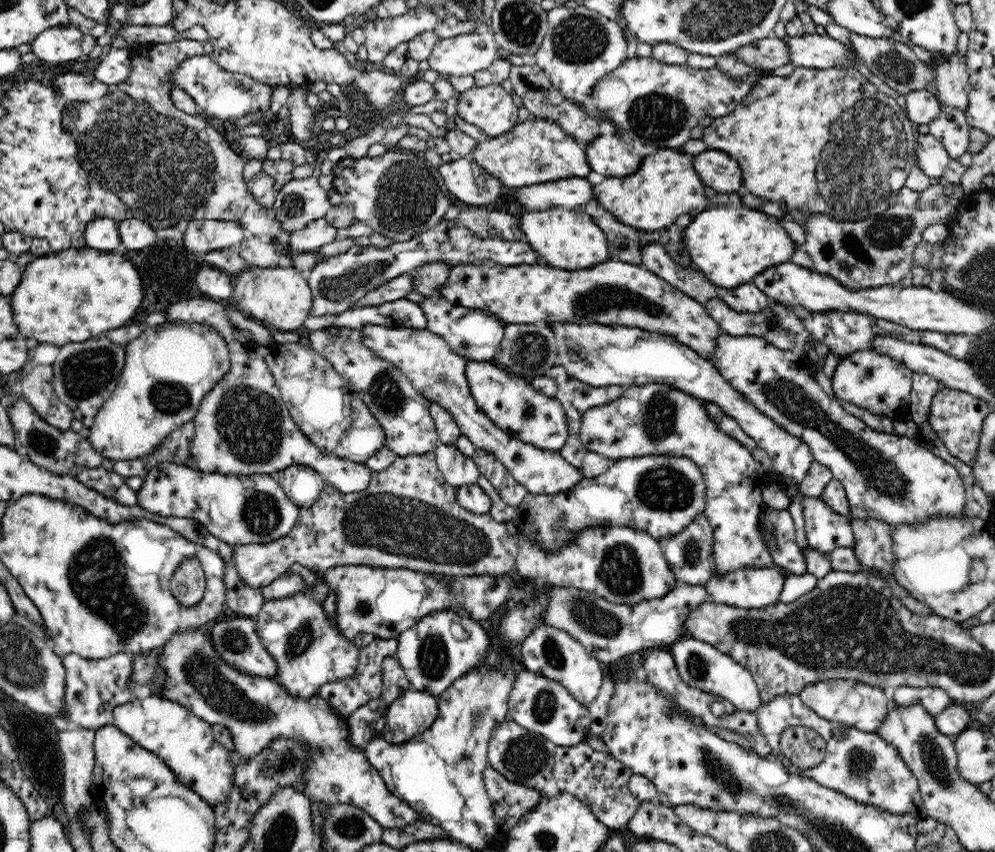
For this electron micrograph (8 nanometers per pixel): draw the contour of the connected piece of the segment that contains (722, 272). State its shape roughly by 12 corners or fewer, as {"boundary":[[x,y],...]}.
{"boundary":[[712,206],[685,229],[691,265],[736,288],[791,261],[772,214]]}

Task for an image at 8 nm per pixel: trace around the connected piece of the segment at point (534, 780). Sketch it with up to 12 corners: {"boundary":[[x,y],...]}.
{"boundary":[[506,718],[494,726],[488,766],[542,793],[557,745]]}

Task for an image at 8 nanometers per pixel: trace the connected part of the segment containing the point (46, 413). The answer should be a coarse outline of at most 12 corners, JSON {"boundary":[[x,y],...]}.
{"boundary":[[36,365],[17,388],[42,421],[70,429],[73,412],[54,393],[53,365]]}

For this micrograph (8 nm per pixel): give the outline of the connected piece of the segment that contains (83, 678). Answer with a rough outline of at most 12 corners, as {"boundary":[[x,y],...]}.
{"boundary":[[64,654],[58,731],[112,725],[128,691],[132,655]]}

